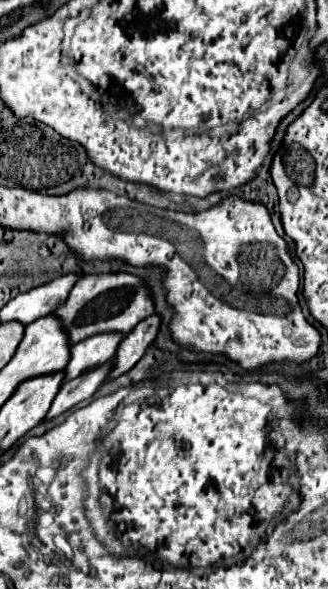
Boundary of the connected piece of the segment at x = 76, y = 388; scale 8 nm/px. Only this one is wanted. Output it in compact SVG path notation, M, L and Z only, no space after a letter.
M112 361L104 363L102 367L98 367L98 369L90 371L90 373L80 375L78 379L72 379L72 381L64 383L60 387L58 395L54 397L54 401L52 401L52 405L50 405L48 413L46 413L46 419L50 421L50 419L66 413L68 409L72 409L74 405L78 405L80 401L90 399L96 393L96 389L104 383L104 379L108 377L110 367L112 367Z

